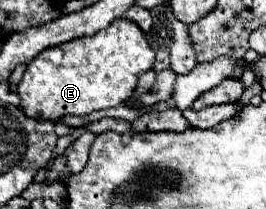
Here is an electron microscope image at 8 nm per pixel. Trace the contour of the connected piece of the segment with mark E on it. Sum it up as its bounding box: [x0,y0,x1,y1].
[17,19,155,121]

